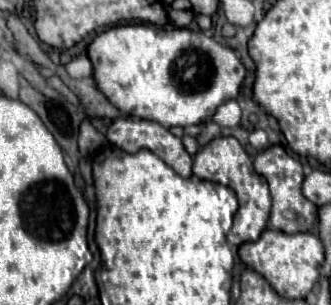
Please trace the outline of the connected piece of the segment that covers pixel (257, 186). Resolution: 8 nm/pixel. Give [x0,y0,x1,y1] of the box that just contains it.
[193,136,271,246]

